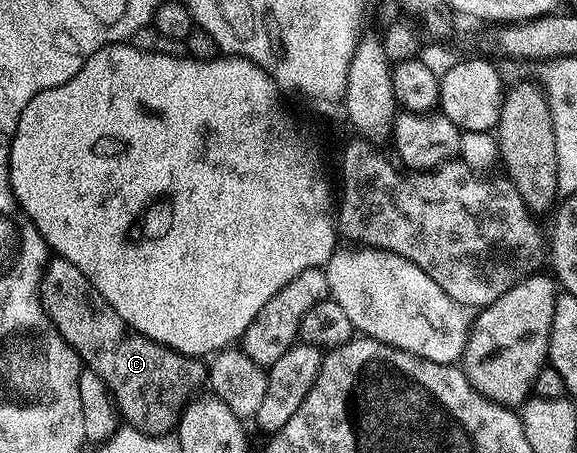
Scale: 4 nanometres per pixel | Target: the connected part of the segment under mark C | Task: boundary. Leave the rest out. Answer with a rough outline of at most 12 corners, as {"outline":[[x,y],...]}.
{"outline":[[68,259],[42,308],[121,420],[157,437],[203,388],[199,358],[140,335]]}

